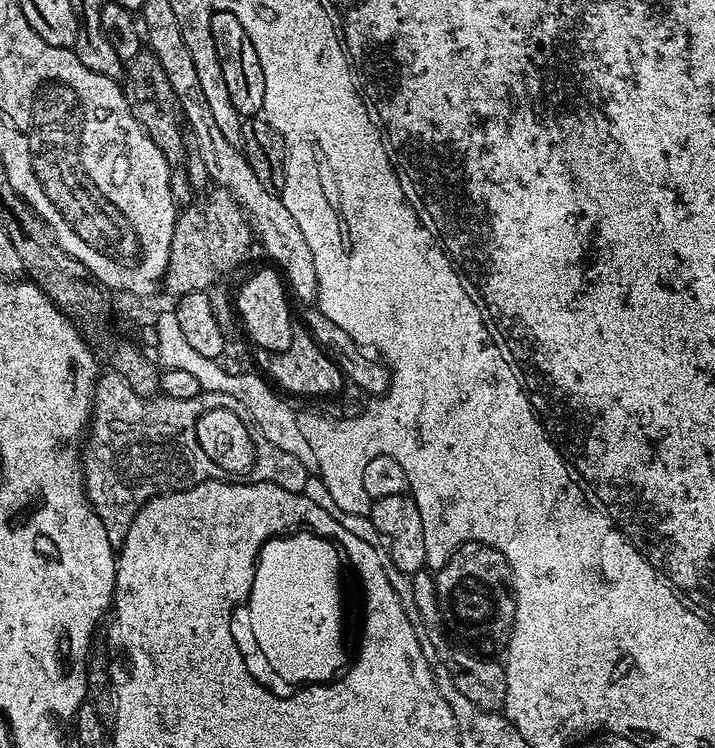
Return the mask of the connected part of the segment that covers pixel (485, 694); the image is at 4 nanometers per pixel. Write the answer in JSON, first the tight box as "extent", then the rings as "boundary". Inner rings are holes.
{"extent":[412,570,506,712],"boundary":[[[421,570],[412,576],[414,606],[418,606],[423,631],[430,634],[430,642],[434,642],[438,658],[442,658],[446,670],[450,670],[450,678],[454,682],[458,694],[470,698],[470,702],[474,702],[474,706],[478,706],[482,710],[500,712],[506,702],[504,664],[500,662],[495,664],[497,662],[495,659],[485,658],[479,654],[473,654],[463,647],[460,647],[460,649],[448,644],[449,637],[446,635],[445,625],[440,618],[440,605],[436,603],[436,581],[431,575],[427,576],[426,573],[427,571]],[[444,632],[446,637],[444,637]]]}

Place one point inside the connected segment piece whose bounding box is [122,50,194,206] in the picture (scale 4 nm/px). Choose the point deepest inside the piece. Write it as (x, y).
(147, 91)

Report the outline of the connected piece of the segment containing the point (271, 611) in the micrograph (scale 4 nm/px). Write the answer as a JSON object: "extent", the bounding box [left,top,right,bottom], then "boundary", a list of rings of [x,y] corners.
{"extent":[248,536,346,686],"boundary":[[[300,536],[300,540],[280,540],[280,544],[268,544],[268,548],[264,548],[264,560],[256,560],[256,571],[252,574],[252,588],[248,591],[248,597],[252,599],[252,624],[256,624],[256,640],[260,640],[260,644],[264,644],[263,663],[268,663],[286,683],[300,684],[296,686],[320,686],[331,681],[345,667],[344,640],[346,640],[346,633],[340,628],[340,600],[336,600],[336,556],[332,556],[332,548],[328,548],[328,544],[320,544],[320,540],[304,540],[304,536]]]}

